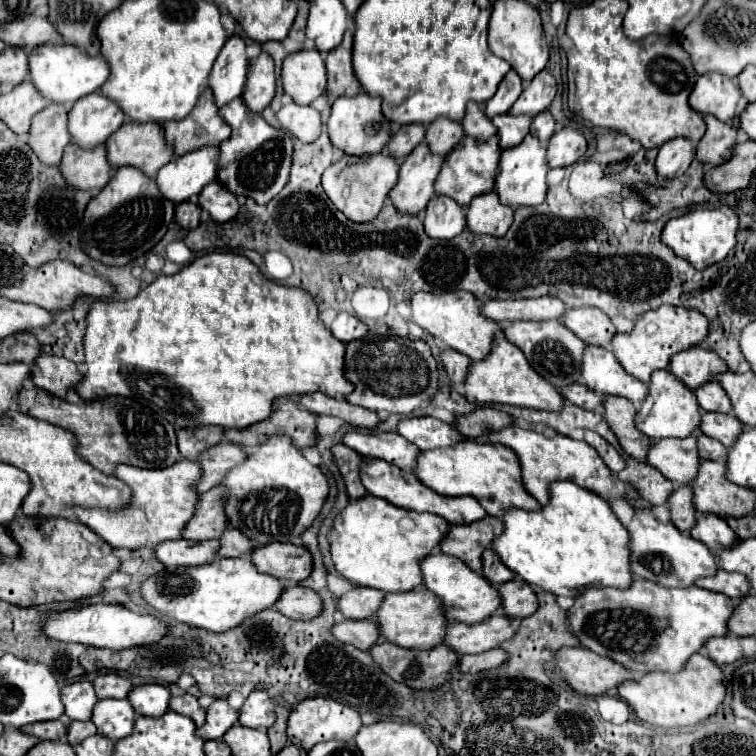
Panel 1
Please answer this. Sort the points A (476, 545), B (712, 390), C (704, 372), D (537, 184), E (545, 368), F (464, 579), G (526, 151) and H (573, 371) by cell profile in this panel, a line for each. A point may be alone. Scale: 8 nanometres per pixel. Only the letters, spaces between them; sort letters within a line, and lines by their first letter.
A
B
C
D G
E H
F

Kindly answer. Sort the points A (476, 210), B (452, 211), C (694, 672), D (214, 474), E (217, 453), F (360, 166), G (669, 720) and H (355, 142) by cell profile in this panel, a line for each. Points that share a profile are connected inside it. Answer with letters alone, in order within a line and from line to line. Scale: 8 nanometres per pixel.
A
B
C G
D E
F
H

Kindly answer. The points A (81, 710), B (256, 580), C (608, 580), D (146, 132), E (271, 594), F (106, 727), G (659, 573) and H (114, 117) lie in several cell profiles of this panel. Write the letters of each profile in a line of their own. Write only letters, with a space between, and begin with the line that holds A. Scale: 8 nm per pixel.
A
B E
C
D
F
G
H

